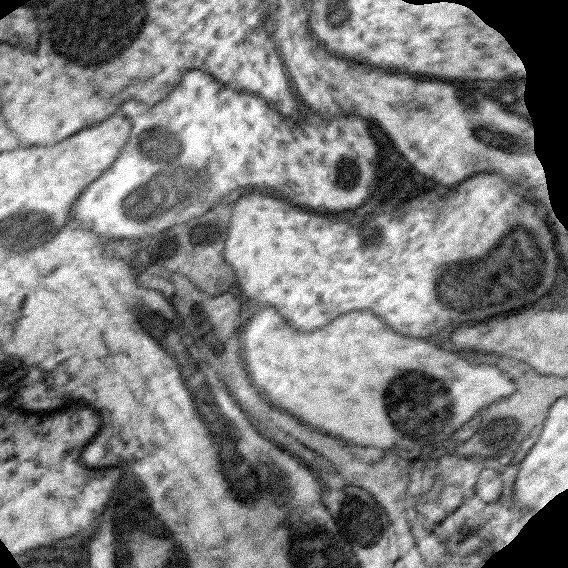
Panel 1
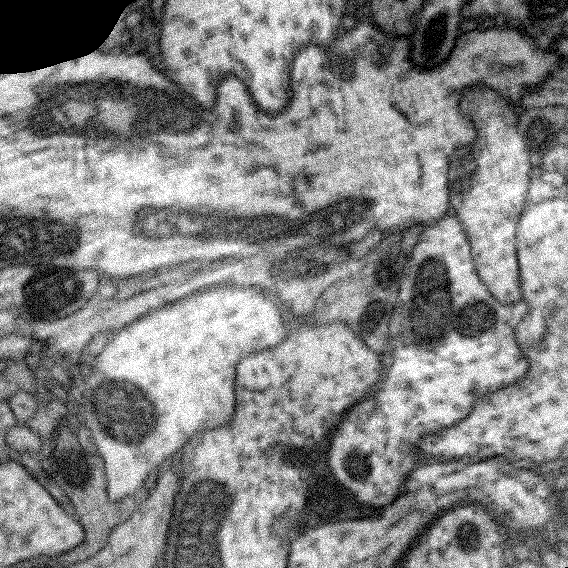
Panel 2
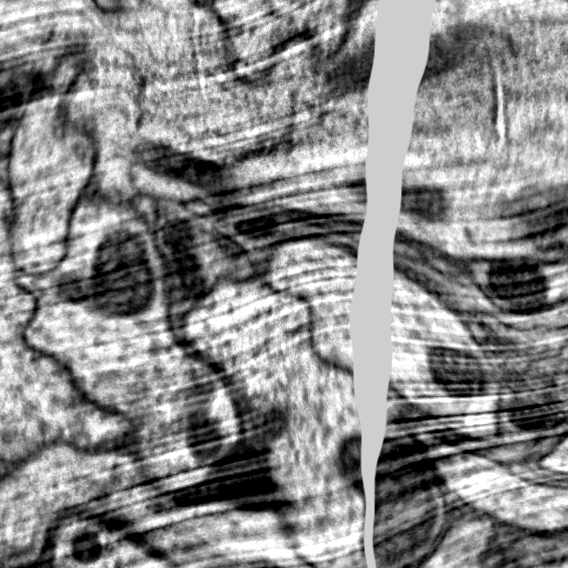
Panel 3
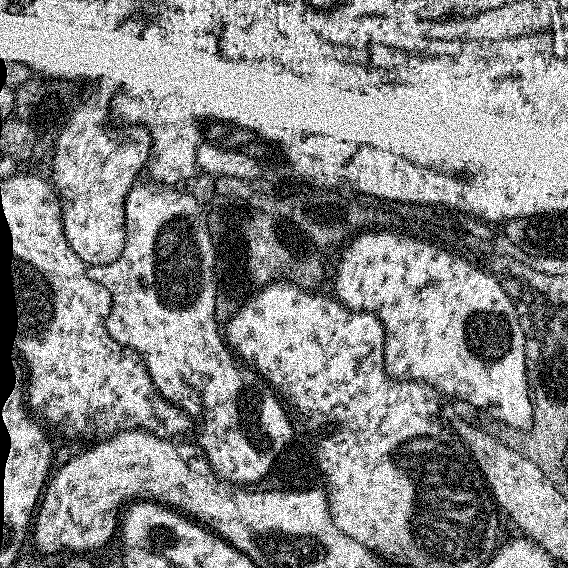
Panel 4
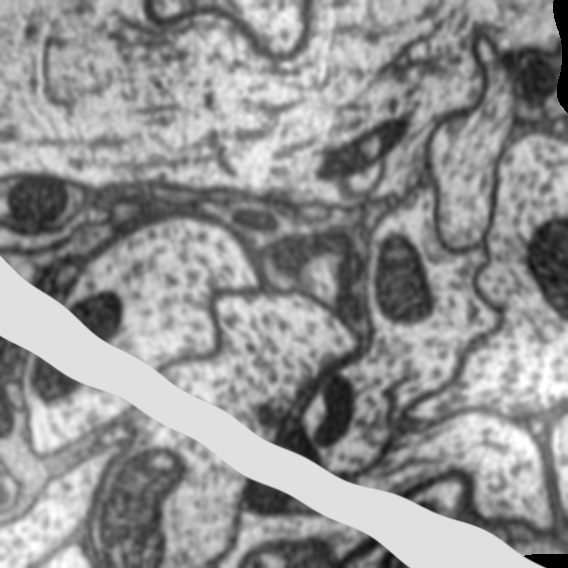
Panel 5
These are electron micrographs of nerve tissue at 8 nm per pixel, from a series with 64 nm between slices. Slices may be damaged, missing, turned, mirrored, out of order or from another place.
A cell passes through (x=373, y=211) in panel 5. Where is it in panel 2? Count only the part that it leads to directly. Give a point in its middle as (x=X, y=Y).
(x=409, y=237)

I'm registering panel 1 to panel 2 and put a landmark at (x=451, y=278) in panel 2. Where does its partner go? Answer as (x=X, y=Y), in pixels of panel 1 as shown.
(x=131, y=185)

